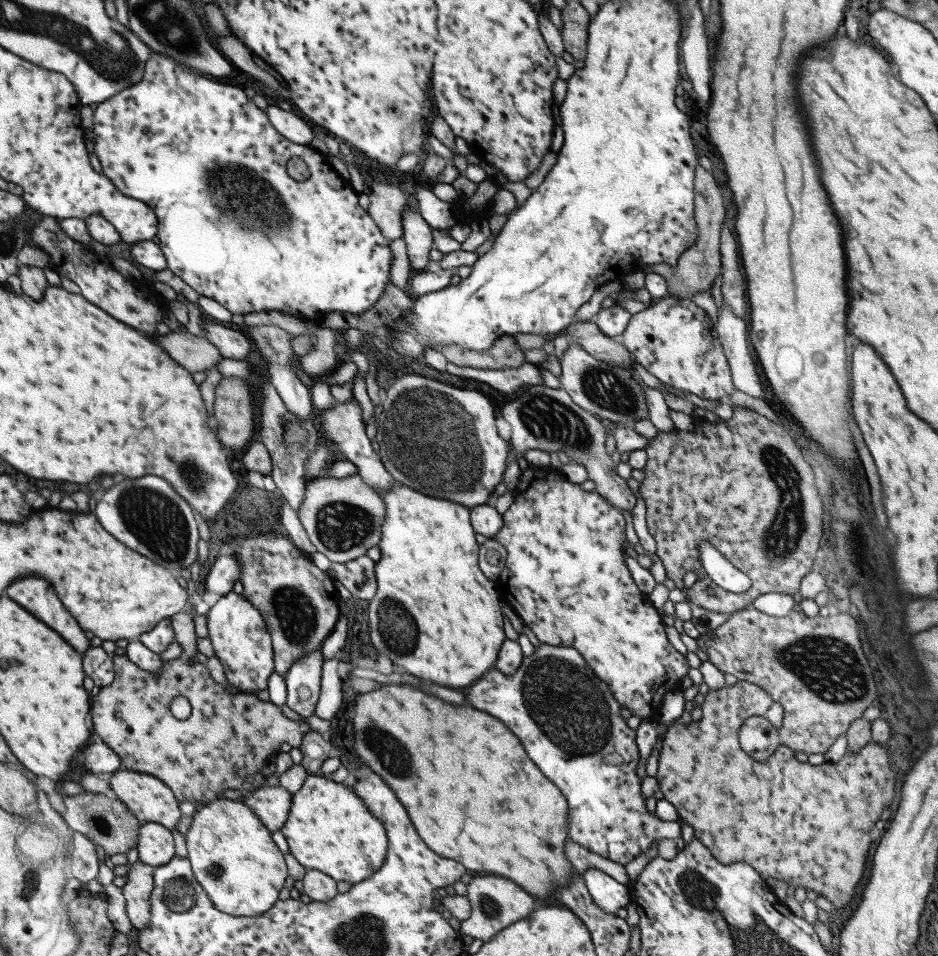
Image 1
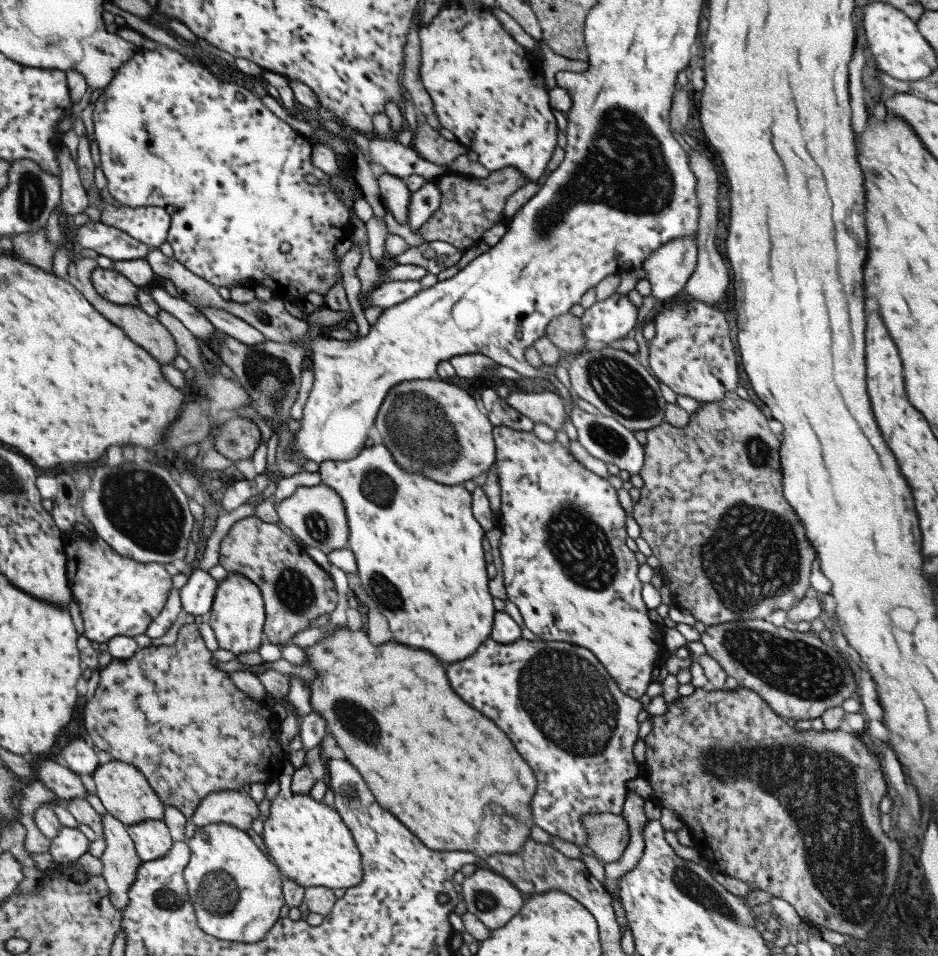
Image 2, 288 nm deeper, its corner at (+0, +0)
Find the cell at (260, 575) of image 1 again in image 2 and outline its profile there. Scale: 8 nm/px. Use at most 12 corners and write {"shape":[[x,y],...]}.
{"shape":[[257,516],[219,564],[257,584],[279,648],[337,608],[337,586],[289,532]]}

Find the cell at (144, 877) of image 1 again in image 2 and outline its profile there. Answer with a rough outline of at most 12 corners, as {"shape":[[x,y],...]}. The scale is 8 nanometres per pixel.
{"shape":[[103,816],[101,864],[109,900],[121,914],[135,884],[135,844],[125,824]]}

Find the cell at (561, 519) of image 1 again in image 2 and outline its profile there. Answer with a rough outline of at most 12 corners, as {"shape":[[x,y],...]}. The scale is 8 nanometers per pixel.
{"shape":[[493,428],[507,600],[639,700],[663,664],[625,510]]}

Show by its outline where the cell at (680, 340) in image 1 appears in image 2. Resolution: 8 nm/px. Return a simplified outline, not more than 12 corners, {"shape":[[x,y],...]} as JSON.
{"shape":[[701,302],[661,310],[653,378],[717,404],[735,392],[727,320]]}

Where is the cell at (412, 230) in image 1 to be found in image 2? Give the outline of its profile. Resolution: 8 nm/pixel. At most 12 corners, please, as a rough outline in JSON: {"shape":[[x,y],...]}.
{"shape":[[377,176],[381,198],[397,224],[409,224],[411,190],[401,178]]}

